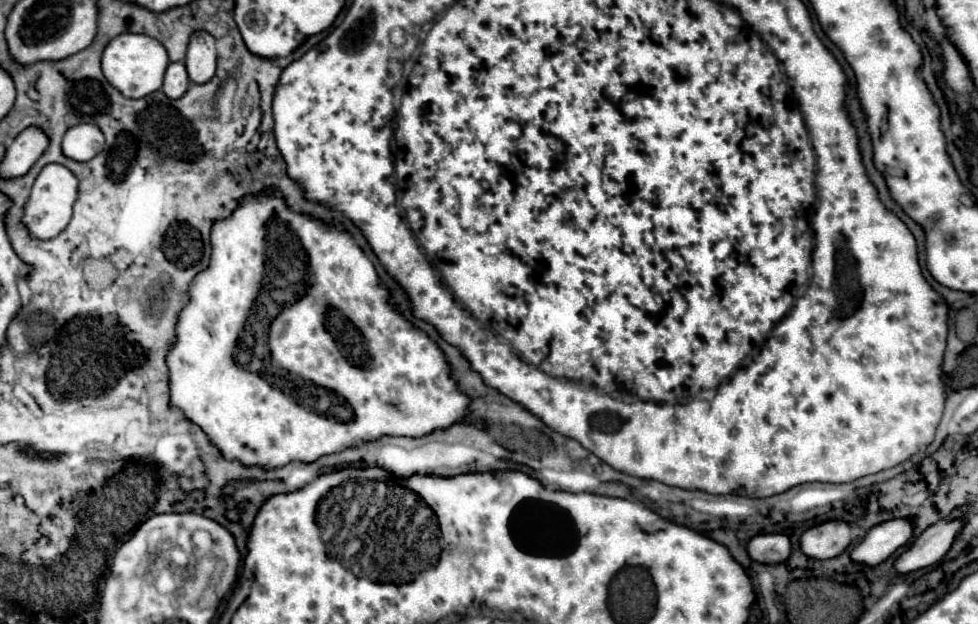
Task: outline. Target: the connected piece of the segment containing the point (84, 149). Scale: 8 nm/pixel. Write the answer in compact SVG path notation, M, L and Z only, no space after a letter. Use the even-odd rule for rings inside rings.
M78 124L68 128L62 138L62 152L76 162L88 162L102 150L102 132L94 124Z

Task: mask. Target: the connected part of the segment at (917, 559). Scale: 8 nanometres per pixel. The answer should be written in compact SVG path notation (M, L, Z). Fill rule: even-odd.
M940 520L928 526L914 540L914 544L894 560L892 568L900 574L910 574L914 570L936 564L950 550L960 530L962 530L962 520L950 520L950 522Z

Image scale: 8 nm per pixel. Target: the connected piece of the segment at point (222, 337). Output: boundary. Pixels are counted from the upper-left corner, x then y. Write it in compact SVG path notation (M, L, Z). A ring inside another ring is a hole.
M266 188L258 194L246 194L226 218L214 222L210 230L210 264L198 272L188 286L190 302L180 310L176 322L176 342L166 354L168 366L168 394L170 406L178 408L192 424L200 426L208 440L220 450L222 458L236 460L242 466L262 466L274 470L290 462L316 462L322 456L338 454L346 448L356 448L362 442L374 442L382 436L410 436L422 438L434 430L446 430L456 422L462 422L470 410L470 396L464 394L458 382L452 378L450 364L446 362L440 346L430 340L422 330L408 322L396 304L390 302L390 290L382 286L372 260L354 242L350 232L342 224L326 224L324 220L308 214L294 212L286 206L284 198L274 188Z

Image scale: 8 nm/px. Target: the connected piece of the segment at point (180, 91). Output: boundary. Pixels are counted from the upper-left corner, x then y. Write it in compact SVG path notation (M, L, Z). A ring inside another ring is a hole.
M174 62L168 66L166 70L166 76L164 76L164 84L162 84L162 92L176 100L180 96L184 96L184 92L188 90L188 72L186 72L186 66L182 62Z

